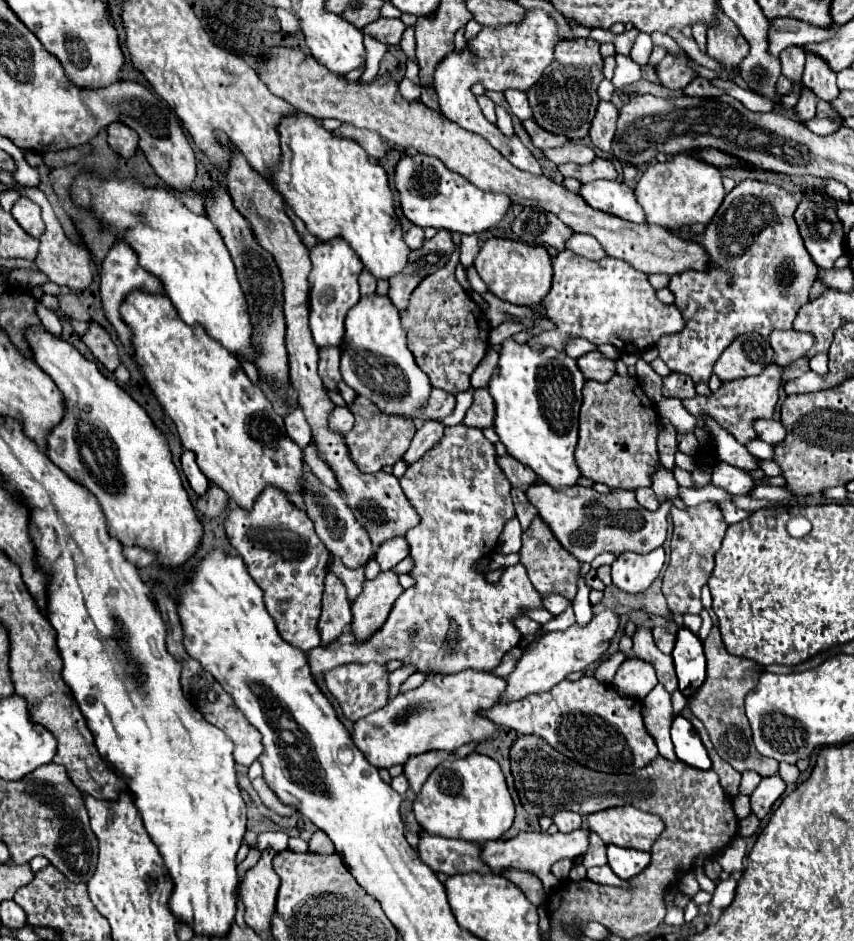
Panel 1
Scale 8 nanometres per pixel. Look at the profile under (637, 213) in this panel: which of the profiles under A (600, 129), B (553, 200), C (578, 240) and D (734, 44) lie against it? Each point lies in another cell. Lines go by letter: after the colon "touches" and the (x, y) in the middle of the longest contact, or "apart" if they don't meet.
A: apart
B: touches (609, 213)
C: apart
D: apart

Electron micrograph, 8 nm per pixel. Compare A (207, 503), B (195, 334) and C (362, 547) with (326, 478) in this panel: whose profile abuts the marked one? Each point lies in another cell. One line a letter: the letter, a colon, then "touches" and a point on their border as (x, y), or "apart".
A: apart
B: touches (303, 460)
C: touches (321, 482)

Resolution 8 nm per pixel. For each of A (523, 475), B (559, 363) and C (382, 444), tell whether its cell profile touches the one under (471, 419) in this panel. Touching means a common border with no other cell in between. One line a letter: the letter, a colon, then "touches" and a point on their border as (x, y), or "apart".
A: apart
B: touches (495, 405)
C: apart

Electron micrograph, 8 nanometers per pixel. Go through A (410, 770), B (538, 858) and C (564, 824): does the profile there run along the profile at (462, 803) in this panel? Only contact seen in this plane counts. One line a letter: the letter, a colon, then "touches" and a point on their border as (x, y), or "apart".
A: touches (438, 765)
B: touches (491, 839)
C: apart

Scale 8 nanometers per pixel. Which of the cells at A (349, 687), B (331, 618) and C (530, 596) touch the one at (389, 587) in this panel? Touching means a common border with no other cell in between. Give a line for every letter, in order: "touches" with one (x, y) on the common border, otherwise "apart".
A: apart
B: touches (351, 615)
C: touches (380, 627)

